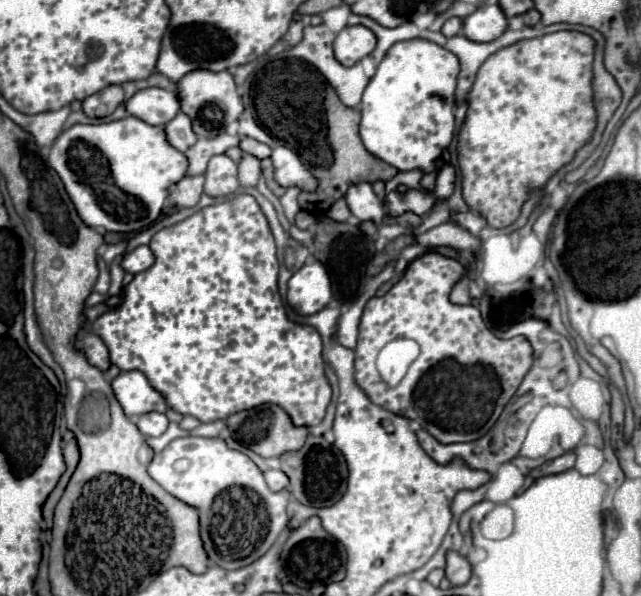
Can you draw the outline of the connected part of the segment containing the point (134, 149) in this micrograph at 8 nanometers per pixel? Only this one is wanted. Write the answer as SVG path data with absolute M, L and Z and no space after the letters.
M136 116L102 124L74 124L58 134L48 164L64 182L80 218L88 226L102 226L108 232L148 228L162 212L168 186L186 174L186 158L166 142L164 130Z

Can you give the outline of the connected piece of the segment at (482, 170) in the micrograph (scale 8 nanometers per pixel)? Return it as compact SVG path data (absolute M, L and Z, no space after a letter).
M554 32L532 40L520 40L492 54L478 70L470 90L466 122L460 130L458 160L462 168L464 200L494 228L510 226L530 188L542 188L548 178L574 158L574 152L590 140L596 126L592 106L592 58L594 40L582 32Z

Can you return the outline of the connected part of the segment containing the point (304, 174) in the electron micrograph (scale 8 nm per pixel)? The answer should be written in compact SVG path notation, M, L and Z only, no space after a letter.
M284 146L274 148L270 160L274 164L274 178L280 186L298 186L302 190L316 188L316 180L310 176L310 172L302 166L302 162L292 150Z

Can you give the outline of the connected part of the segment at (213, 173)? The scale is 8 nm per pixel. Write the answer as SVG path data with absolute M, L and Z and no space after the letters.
M218 154L216 158L210 158L208 168L206 168L204 192L210 198L226 200L228 196L236 194L238 188L240 188L240 184L238 184L236 162L230 160L226 154Z

